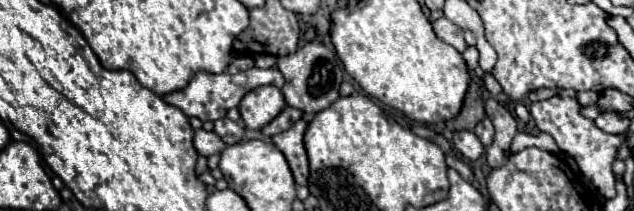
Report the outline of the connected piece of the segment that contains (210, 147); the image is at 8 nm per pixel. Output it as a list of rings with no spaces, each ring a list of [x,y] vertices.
[[[197,129],[195,131],[195,149],[199,155],[203,157],[209,157],[209,155],[215,155],[215,153],[221,153],[227,145],[223,143],[223,139],[215,133],[215,131],[205,131],[205,129]]]

